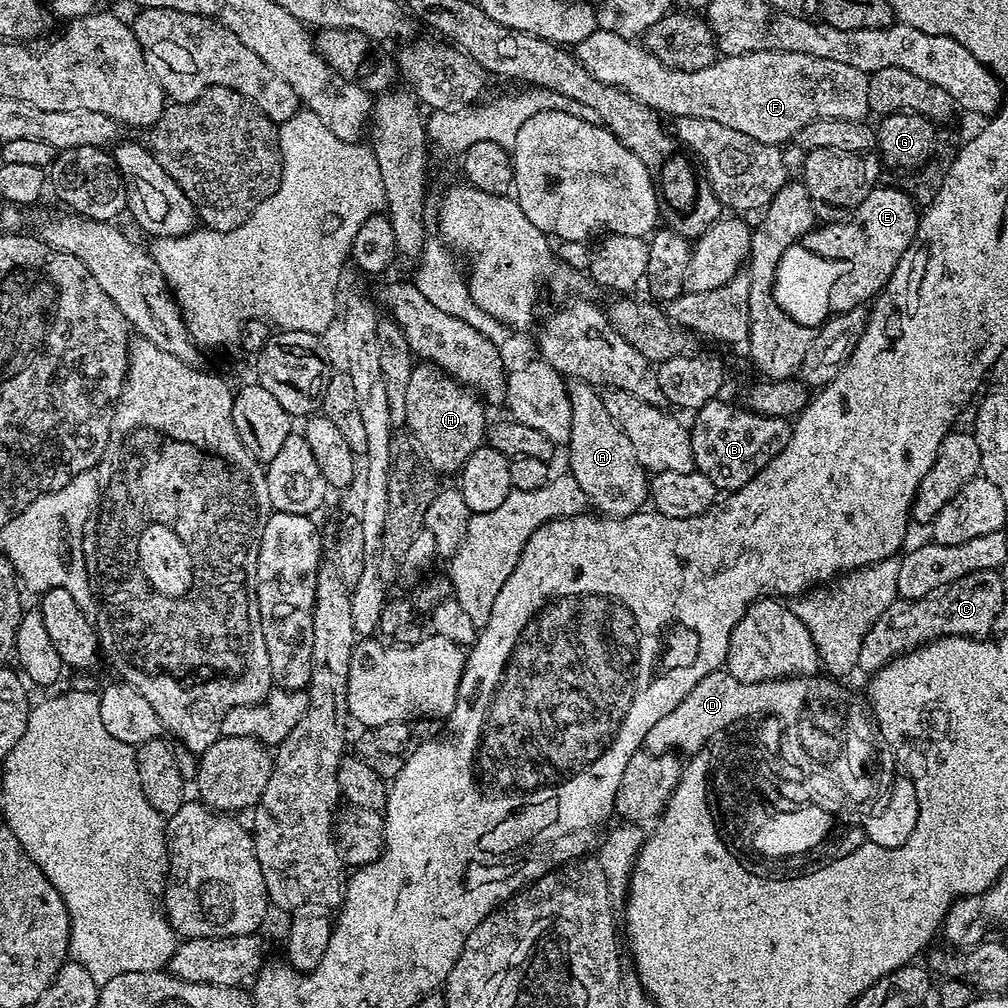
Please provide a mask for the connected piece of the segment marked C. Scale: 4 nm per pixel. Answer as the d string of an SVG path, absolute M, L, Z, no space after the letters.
M978 570L920 600L897 599L866 634L862 650L858 654L859 671L875 674L896 657L919 648L929 640L939 640L941 636L987 637L991 633L988 631L996 628L1000 611L1006 606L1004 580L1000 575L997 570Z

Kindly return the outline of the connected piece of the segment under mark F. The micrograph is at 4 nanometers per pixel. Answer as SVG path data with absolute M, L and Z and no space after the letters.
M599 30L575 45L574 54L590 75L598 78L598 82L621 88L665 117L714 118L714 122L722 122L722 126L730 126L730 130L742 130L742 134L750 134L750 138L767 144L784 146L795 132L796 135L803 133L807 124L817 120L864 120L869 115L868 76L854 66L846 66L846 62L830 62L830 58L814 58L793 52L751 52L724 56L706 66L706 70L687 72L658 62L643 43Z

